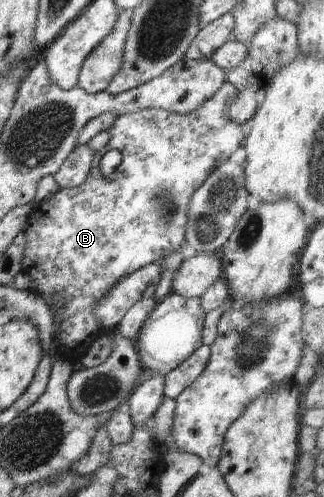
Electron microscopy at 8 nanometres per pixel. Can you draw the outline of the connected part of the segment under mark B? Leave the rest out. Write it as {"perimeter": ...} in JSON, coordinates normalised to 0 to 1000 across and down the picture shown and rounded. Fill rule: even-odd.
{"perimeter":[[[698,165],[648,201],[639,201],[623,213],[614,213],[577,231],[537,229],[506,219],[444,219],[417,227],[358,233],[352,249],[333,262],[343,270],[340,282],[315,302],[290,308],[284,324],[287,336],[278,338],[265,362],[250,372],[231,376],[179,380],[173,390],[164,390],[145,400],[114,400],[99,414],[93,451],[80,451],[71,459],[80,491],[71,499],[71,517],[65,523],[68,545],[93,557],[93,584],[130,598],[151,618],[160,618],[176,606],[185,606],[182,616],[191,624],[188,638],[176,648],[176,674],[170,680],[188,690],[188,696],[204,696],[216,704],[235,704],[253,692],[256,700],[265,702],[284,684],[318,670],[312,648],[293,634],[293,618],[340,588],[340,581],[361,567],[401,555],[410,547],[444,539],[451,533],[488,527],[494,519],[506,519],[506,515],[519,515],[519,511],[531,511],[543,503],[559,503],[562,495],[574,493],[571,455],[583,437],[586,396],[599,390],[602,382],[611,382],[614,374],[623,374],[623,368],[648,354],[648,348],[667,342],[688,326],[710,320],[710,314],[738,296],[735,286],[747,278],[747,260],[707,231],[707,217],[728,201],[735,187],[731,177],[719,169]],[[336,302],[364,302],[364,306],[373,306],[377,322],[373,332],[361,336],[358,344],[333,360],[324,360],[309,346],[306,334],[309,322],[315,322],[321,310]]]}

